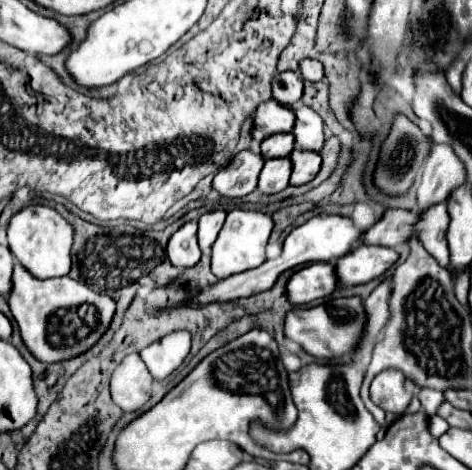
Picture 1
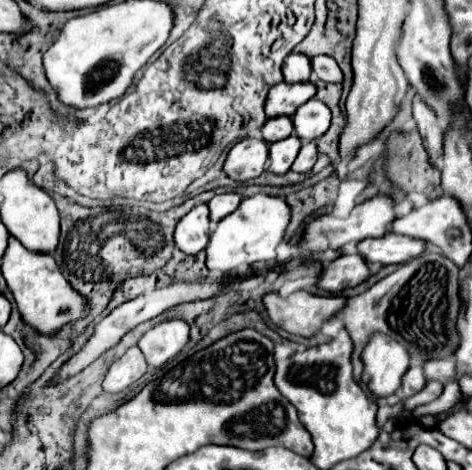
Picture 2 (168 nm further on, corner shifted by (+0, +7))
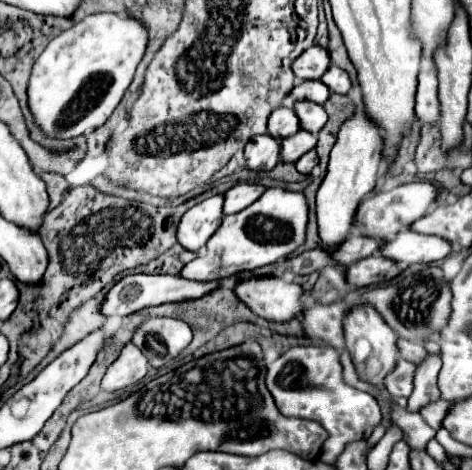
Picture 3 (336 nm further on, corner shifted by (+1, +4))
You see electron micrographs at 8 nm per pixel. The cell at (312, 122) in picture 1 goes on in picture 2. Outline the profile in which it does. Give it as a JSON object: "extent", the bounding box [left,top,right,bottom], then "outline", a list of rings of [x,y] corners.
{"extent":[293,98,331,142],"outline":[[[311,98],[293,114],[293,126],[303,142],[317,140],[331,124],[331,110],[317,98]]]}

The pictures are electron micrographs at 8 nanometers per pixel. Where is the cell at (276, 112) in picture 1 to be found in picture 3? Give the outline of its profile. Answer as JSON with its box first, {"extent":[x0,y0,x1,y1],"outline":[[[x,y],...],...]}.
{"extent":[288,81,330,105],"outline":[[[304,81],[304,83],[296,85],[290,91],[288,101],[290,103],[296,103],[296,101],[312,101],[312,103],[324,105],[324,101],[328,99],[328,95],[330,95],[330,91],[328,91],[328,87],[322,81]]]}

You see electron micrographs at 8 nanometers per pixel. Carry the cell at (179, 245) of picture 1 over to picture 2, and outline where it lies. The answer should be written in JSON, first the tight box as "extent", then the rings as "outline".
{"extent":[175,204,209,254],"outline":[[[207,204],[195,206],[185,214],[175,228],[175,246],[185,254],[197,254],[209,242],[209,208]]]}

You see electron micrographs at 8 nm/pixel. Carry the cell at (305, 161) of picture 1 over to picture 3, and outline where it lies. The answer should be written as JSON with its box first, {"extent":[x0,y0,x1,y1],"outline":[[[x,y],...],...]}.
{"extent":[296,151,318,175],"outline":[[[308,151],[306,155],[302,155],[298,161],[296,161],[296,169],[304,175],[308,175],[312,171],[312,167],[318,163],[318,157],[316,157],[316,151]]]}

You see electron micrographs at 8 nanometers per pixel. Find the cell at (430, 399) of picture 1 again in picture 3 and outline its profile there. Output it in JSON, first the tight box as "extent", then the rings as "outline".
{"extent":[384,361,416,399],"outline":[[[398,361],[396,369],[384,379],[384,385],[386,385],[388,393],[394,395],[394,399],[396,397],[408,397],[410,395],[412,387],[414,387],[412,385],[414,371],[416,371],[414,363],[410,363],[410,361]]]}

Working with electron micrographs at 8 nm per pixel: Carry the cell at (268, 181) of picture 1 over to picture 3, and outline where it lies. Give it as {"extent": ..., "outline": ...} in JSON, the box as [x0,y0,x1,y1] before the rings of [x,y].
{"extent":[280,129,316,163],"outline":[[[300,129],[296,135],[282,139],[280,143],[280,159],[284,163],[296,163],[304,153],[308,153],[310,149],[316,147],[316,135],[308,133],[304,129]]]}

